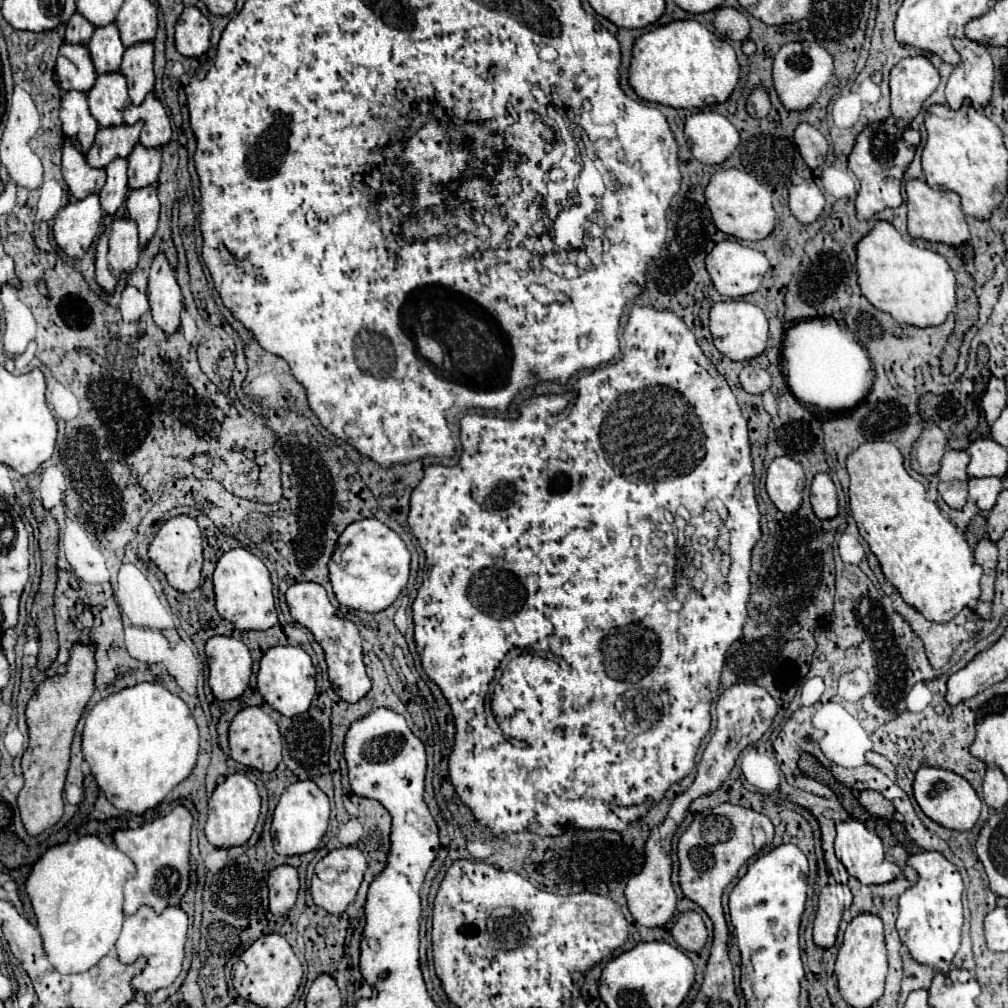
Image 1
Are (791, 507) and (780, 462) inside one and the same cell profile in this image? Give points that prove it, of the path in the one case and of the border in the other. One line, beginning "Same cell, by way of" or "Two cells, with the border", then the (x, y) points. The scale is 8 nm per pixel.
Same cell, by way of (785, 484)

